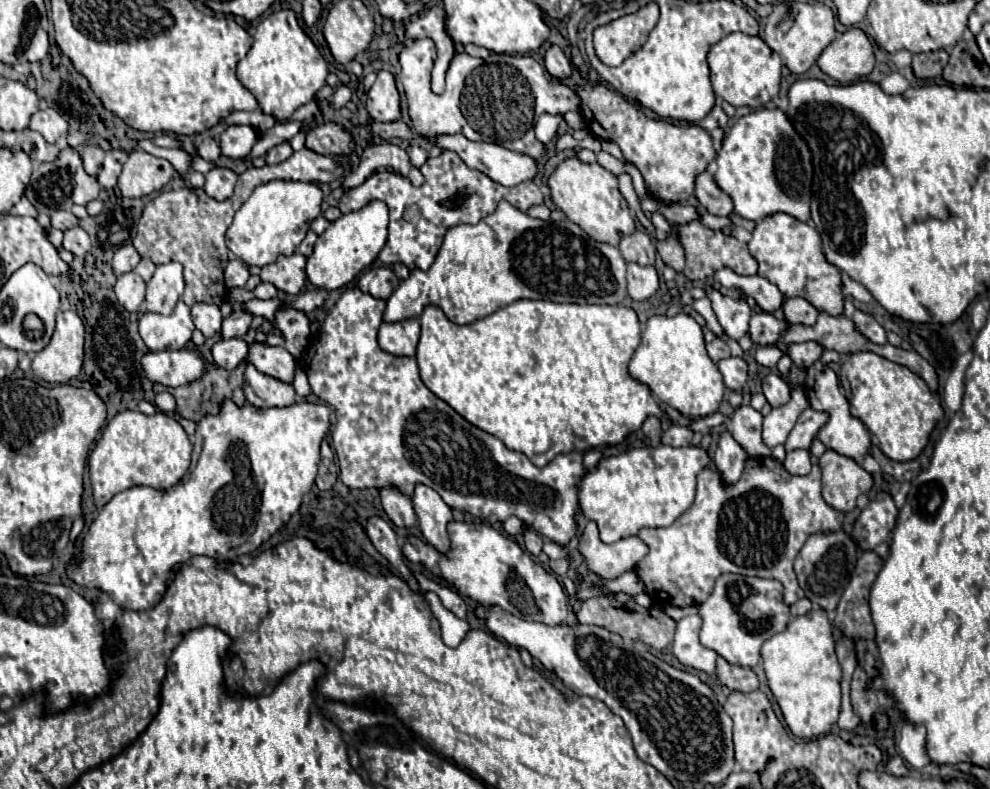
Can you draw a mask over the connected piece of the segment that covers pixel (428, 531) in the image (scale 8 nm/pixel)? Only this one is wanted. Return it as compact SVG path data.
M415 485L413 491L413 507L419 521L419 529L423 537L441 553L449 549L447 523L453 519L449 505L427 485Z

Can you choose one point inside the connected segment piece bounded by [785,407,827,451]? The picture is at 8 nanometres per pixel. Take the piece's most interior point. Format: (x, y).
(810, 421)

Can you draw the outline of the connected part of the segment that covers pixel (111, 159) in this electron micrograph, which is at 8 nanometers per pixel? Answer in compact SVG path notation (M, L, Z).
M109 149L109 151L105 153L103 167L101 167L99 175L97 175L101 187L113 189L113 187L117 185L117 177L119 177L121 167L123 167L125 161L127 161L127 153L121 151L121 149Z

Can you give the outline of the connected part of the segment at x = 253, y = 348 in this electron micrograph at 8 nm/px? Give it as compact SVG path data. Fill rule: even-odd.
M257 341L249 345L247 363L251 363L257 371L267 373L275 379L281 379L285 383L293 381L293 373L295 373L295 365L297 365L285 347L269 347L269 345L257 343Z

